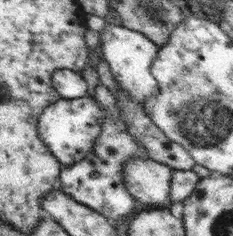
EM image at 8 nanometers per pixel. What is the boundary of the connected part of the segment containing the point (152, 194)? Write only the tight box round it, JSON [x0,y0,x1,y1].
[123,157,174,207]

